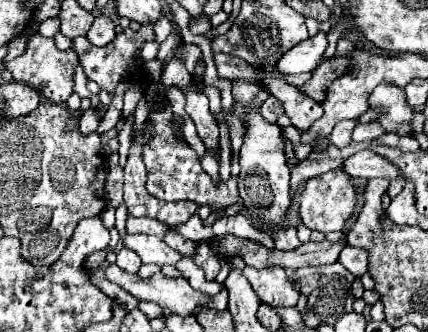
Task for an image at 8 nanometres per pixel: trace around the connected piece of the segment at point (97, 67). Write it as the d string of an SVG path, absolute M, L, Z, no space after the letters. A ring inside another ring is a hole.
M146 23L142 25L138 31L132 31L132 29L124 29L120 35L116 35L116 39L104 47L96 47L92 45L86 37L76 37L72 39L72 49L78 53L80 57L80 63L84 67L84 73L90 81L96 81L102 89L106 89L110 95L114 95L116 91L116 85L120 81L128 81L130 85L140 85L142 87L142 93L146 95L146 89L148 89L148 79L146 79L146 73L142 67L136 67L136 59L140 55L140 49L146 41L154 41L154 31L152 31L152 25Z

